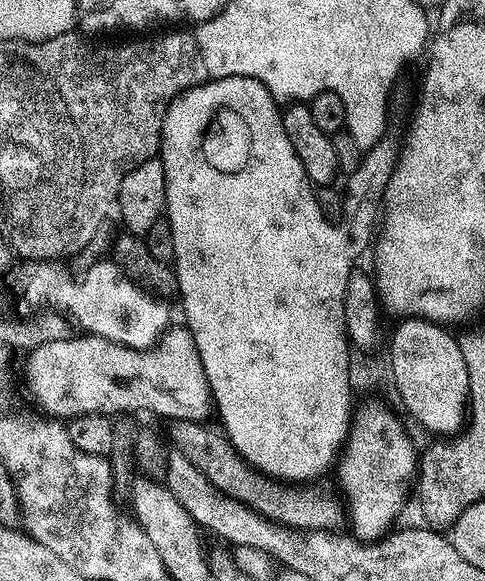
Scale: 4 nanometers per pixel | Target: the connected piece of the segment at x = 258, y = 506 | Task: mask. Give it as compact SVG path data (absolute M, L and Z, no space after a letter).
M172 419L168 422L167 441L176 452L182 453L219 491L239 499L247 507L254 509L272 521L289 525L293 529L328 529L336 530L337 503L329 493L320 493L309 483L286 483L278 478L269 477L266 473L245 461L243 455L229 442L220 428L208 429L208 424L187 419Z

